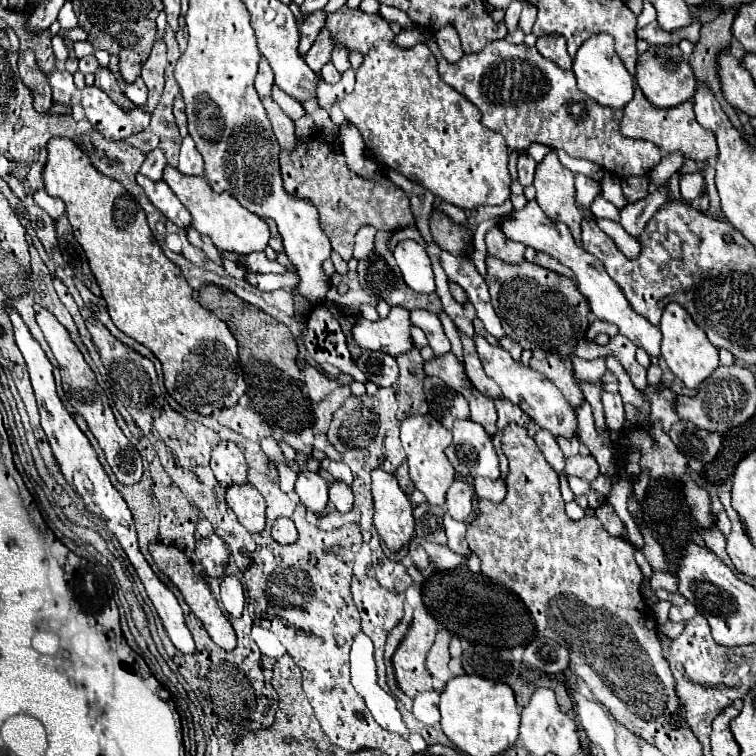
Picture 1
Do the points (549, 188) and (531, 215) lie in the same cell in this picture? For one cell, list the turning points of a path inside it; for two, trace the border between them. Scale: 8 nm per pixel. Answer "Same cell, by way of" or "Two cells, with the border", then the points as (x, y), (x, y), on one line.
Two cells, with the border (535, 199), (540, 205), (542, 212), (550, 220), (555, 221), (555, 223), (566, 224), (576, 242), (581, 245)

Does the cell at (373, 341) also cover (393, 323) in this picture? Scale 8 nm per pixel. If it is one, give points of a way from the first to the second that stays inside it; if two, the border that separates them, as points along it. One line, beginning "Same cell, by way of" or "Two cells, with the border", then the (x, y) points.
Same cell, by way of (379, 330)

